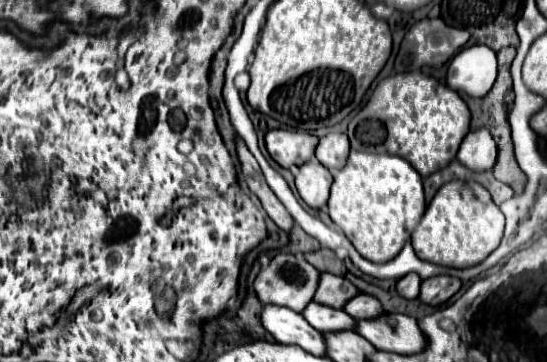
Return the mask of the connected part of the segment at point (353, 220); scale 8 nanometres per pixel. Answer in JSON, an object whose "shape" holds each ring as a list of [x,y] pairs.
{"shape":[[[352,151],[346,167],[336,173],[328,201],[330,219],[368,261],[394,259],[410,239],[424,211],[422,177],[406,159],[362,151]]]}

